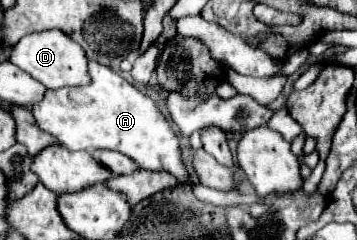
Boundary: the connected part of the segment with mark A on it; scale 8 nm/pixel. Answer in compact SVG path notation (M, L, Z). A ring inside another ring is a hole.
M89 61L89 69L91 85L57 91L49 89L45 93L43 101L33 107L33 115L35 121L39 121L39 127L47 129L47 133L53 137L59 137L59 143L71 151L115 149L137 161L137 165L143 169L167 171L175 175L179 183L187 183L189 171L181 159L179 135L159 111L157 101L117 75L111 67Z

